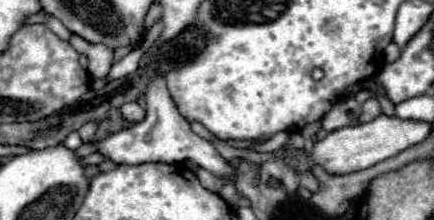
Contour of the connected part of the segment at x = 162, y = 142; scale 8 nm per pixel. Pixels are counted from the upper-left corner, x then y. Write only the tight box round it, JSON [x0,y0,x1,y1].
[100,69,236,183]

